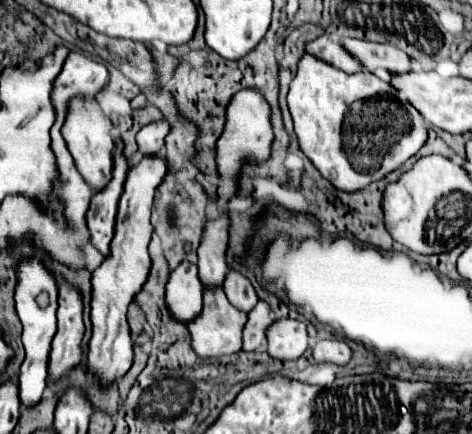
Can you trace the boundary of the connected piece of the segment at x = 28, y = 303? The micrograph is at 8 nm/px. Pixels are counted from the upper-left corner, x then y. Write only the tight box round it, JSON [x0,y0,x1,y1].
[16,259,58,407]

